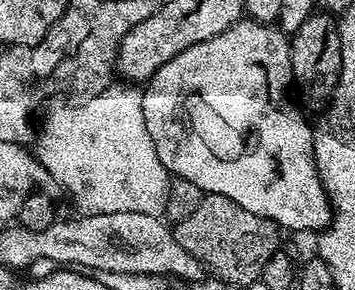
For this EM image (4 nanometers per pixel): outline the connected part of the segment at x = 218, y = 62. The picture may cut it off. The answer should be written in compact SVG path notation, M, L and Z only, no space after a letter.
M247 21L235 22L225 32L213 36L213 40L205 40L201 44L185 48L185 52L173 56L173 60L169 60L169 64L162 66L149 79L143 90L145 128L148 129L149 137L153 140L153 147L157 150L161 164L165 166L171 176L193 180L193 184L197 184L197 188L201 188L204 194L224 194L226 198L233 200L233 204L241 204L241 208L246 208L248 212L273 220L284 231L315 230L314 232L322 232L331 225L333 217L331 201L327 198L327 193L315 167L315 153L313 152L315 135L312 123L310 121L307 123L303 119L302 112L304 113L304 111L300 109L293 97L291 43L288 35L284 34L278 25L266 26L263 22Z

